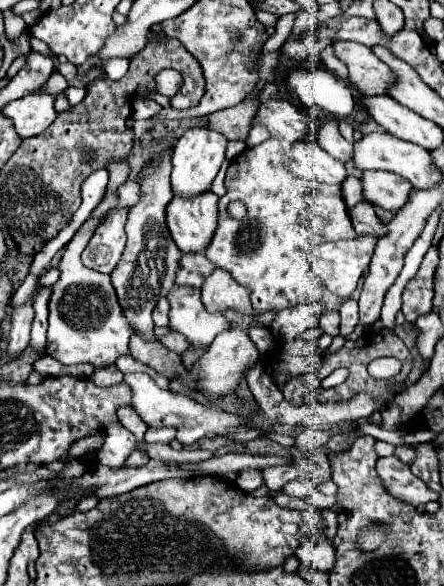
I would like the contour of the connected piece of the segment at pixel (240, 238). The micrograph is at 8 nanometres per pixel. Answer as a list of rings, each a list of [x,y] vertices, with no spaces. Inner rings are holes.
[[[269,137],[255,147],[247,147],[231,161],[225,175],[229,193],[219,199],[219,227],[211,247],[205,251],[211,263],[229,271],[237,283],[251,289],[251,303],[259,313],[310,302],[323,303],[322,300],[327,310],[332,310],[329,295],[343,298],[331,293],[321,279],[315,277],[307,257],[319,243],[355,237],[341,187],[327,187],[291,173],[289,151],[291,147],[281,150],[279,139]],[[231,201],[245,203],[247,215],[243,219],[229,215],[227,207]]]

